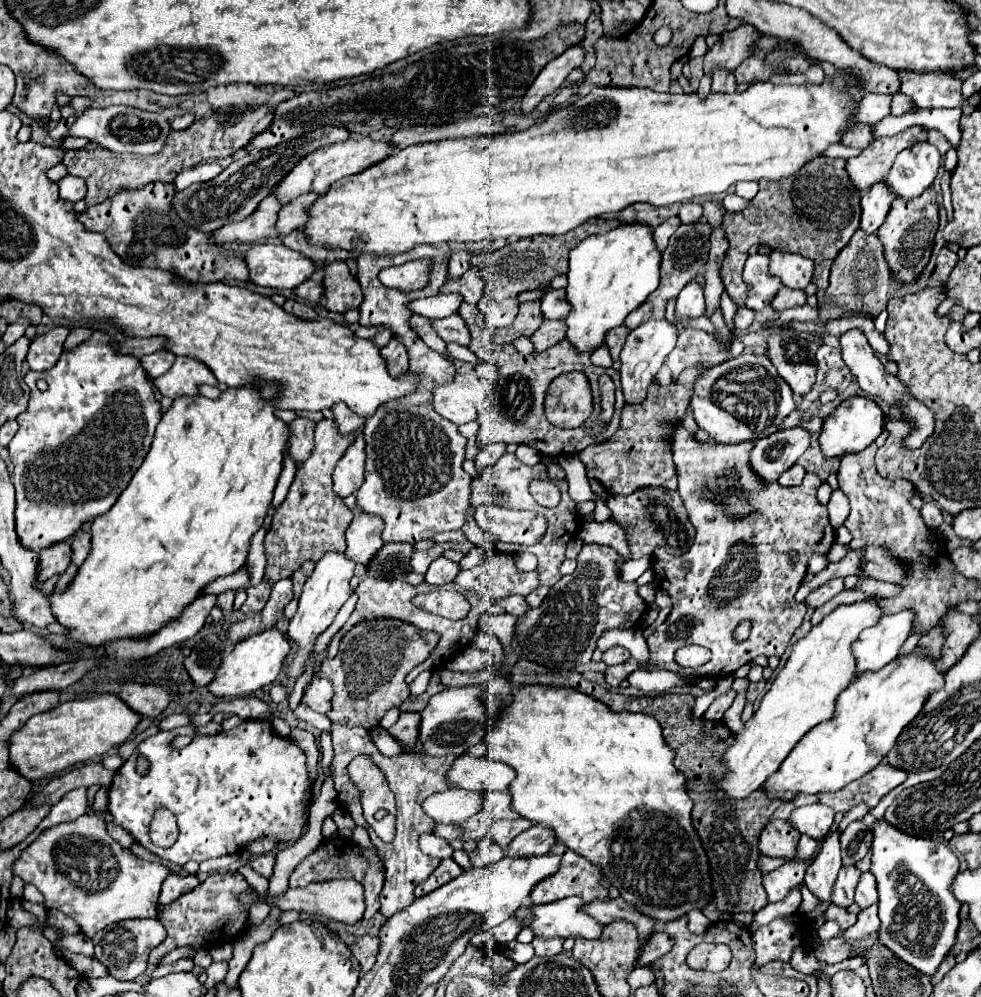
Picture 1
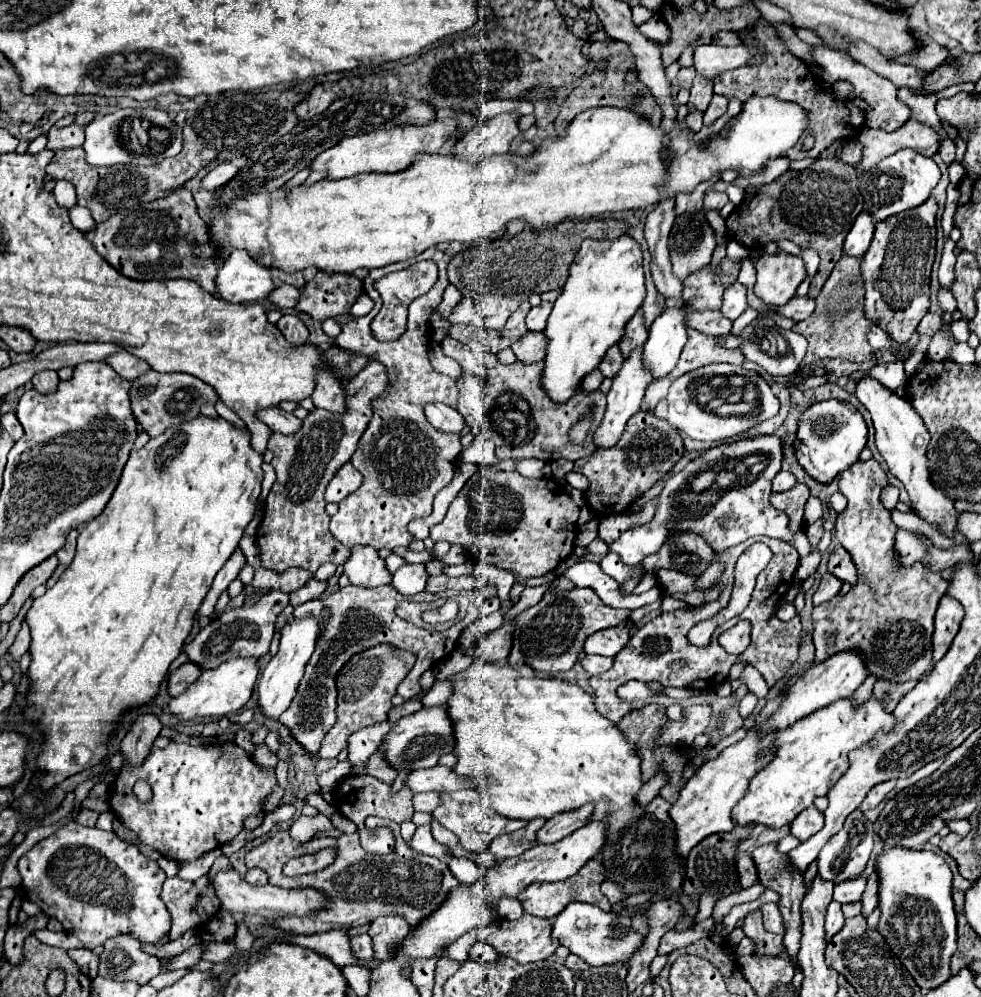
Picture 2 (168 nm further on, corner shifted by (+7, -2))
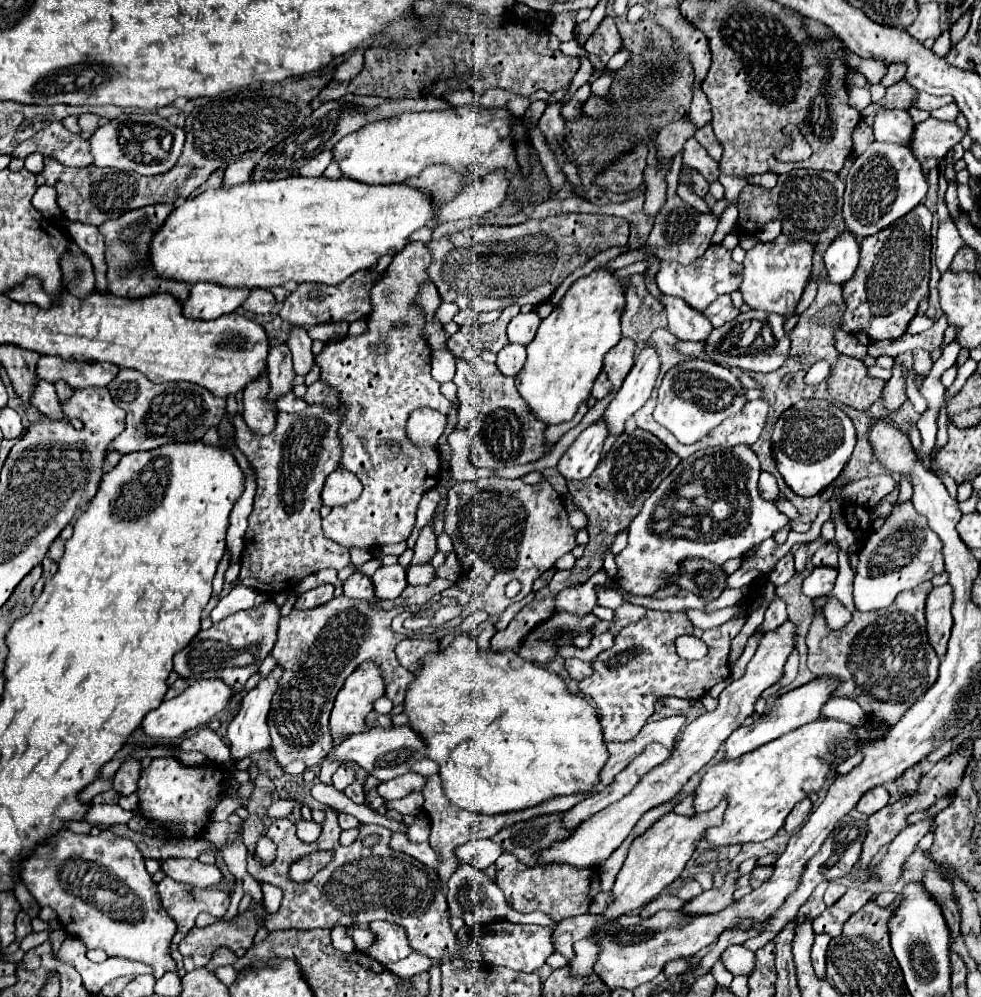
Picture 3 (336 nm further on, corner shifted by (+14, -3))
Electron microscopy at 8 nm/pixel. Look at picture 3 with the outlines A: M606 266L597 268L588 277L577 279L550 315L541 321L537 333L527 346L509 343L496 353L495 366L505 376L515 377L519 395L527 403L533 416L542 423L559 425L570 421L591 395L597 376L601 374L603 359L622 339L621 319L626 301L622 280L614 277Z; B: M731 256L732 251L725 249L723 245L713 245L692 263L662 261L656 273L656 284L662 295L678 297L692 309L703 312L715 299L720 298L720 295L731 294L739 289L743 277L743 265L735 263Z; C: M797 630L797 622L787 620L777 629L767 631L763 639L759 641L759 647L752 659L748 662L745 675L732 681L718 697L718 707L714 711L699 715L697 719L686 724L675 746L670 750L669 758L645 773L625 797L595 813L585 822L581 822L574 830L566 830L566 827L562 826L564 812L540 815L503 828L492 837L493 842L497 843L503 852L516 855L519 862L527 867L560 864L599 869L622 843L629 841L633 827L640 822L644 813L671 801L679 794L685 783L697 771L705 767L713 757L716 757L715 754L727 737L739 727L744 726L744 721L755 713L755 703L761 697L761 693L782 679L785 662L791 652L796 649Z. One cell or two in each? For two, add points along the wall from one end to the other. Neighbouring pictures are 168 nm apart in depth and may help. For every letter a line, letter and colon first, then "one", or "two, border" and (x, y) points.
A: two, border (525, 346), (525, 360), (515, 377)
B: one
C: two, border (574, 830), (562, 841), (557, 841), (547, 849), (541, 850), (536, 856), (540, 863)

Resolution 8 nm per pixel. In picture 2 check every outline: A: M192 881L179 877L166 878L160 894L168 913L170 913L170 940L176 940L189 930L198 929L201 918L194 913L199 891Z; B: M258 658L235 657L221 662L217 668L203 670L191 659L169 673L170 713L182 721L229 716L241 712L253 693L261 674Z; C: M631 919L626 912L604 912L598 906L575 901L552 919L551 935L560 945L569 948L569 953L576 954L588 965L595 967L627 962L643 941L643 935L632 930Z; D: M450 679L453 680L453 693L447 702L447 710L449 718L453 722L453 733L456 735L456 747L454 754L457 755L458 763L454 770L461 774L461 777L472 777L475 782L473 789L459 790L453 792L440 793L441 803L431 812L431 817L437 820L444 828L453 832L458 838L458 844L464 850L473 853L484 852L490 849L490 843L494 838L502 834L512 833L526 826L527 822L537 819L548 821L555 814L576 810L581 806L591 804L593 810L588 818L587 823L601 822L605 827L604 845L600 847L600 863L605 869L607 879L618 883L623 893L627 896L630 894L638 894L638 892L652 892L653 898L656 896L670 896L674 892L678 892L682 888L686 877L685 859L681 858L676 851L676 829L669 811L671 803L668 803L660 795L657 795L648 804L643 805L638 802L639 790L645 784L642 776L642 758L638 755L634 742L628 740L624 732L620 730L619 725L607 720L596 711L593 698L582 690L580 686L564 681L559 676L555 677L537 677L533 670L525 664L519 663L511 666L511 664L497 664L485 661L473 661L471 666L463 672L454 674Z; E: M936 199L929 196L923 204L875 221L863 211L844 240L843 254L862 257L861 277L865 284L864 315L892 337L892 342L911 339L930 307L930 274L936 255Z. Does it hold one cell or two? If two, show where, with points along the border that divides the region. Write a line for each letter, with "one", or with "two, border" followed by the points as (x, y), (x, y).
A: one
B: two, border (203, 670), (182, 693), (172, 697)
C: one
D: two, border (474, 787), (480, 796), (498, 813), (505, 817), (521, 818), (526, 822)
E: two, border (876, 222), (871, 241), (862, 257)

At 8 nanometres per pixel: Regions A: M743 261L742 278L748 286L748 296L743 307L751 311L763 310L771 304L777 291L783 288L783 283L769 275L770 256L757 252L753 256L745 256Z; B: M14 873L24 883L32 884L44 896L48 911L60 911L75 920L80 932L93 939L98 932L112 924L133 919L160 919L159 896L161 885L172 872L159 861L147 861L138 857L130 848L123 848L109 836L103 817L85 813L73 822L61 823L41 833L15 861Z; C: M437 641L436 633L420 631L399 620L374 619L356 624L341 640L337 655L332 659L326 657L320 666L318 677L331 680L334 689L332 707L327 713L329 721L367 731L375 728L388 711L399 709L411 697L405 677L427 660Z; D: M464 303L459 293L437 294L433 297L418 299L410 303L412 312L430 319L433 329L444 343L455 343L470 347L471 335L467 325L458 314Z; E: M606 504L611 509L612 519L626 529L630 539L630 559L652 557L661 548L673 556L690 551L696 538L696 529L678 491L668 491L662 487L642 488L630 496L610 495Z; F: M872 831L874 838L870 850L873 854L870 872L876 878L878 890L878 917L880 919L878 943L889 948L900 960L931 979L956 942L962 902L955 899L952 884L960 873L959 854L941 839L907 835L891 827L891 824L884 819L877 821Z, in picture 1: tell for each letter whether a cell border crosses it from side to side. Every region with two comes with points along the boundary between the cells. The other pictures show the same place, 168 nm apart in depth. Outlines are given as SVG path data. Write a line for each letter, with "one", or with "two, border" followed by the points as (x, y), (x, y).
A: one
B: one
C: one
D: two, border (457, 313), (451, 313), (445, 317), (430, 320)
E: one
F: one

